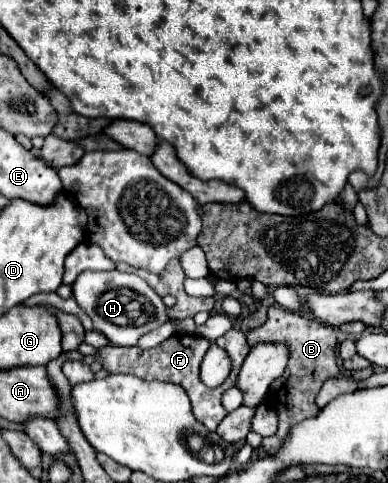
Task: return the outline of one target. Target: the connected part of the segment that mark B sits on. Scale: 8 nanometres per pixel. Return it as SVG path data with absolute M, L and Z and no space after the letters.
M271 305L267 321L261 327L245 331L245 335L247 335L249 347L259 345L259 343L283 343L285 347L289 347L289 363L285 369L287 377L283 383L283 389L287 393L287 403L277 407L277 417L279 417L277 433L273 437L263 437L263 441L261 441L261 449L265 451L265 455L275 455L277 447L283 445L283 441L287 439L289 429L293 425L297 425L299 421L303 421L307 417L315 417L321 411L315 405L315 395L319 393L323 383L327 379L343 375L339 371L339 367L335 365L337 335L329 325L323 325L315 319L307 319L307 317L293 313L293 311L287 311L279 305Z

